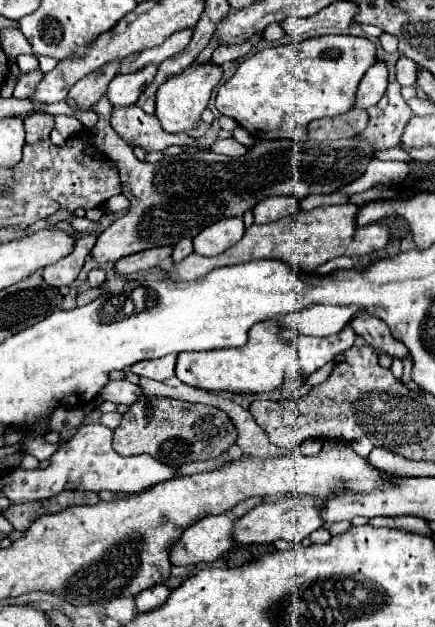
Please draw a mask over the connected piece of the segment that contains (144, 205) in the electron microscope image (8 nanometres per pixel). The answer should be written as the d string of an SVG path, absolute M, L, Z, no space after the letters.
M104 95L94 106L93 111L99 117L98 124L92 128L92 144L100 150L106 158L110 158L122 180L122 194L130 200L130 210L118 218L112 226L108 226L96 240L92 248L92 258L96 262L118 262L124 256L156 248L156 246L172 246L178 244L182 238L194 238L200 230L208 228L210 224L232 218L244 216L244 212L252 210L258 202L268 196L296 196L306 198L310 194L332 194L342 190L342 186L354 182L364 174L364 164L374 160L376 148L368 146L364 138L344 138L344 140L328 140L328 142L296 142L296 140L258 140L244 156L230 158L214 152L182 152L180 156L164 156L160 162L140 162L132 148L118 138L118 134L110 128L110 114L112 106Z

